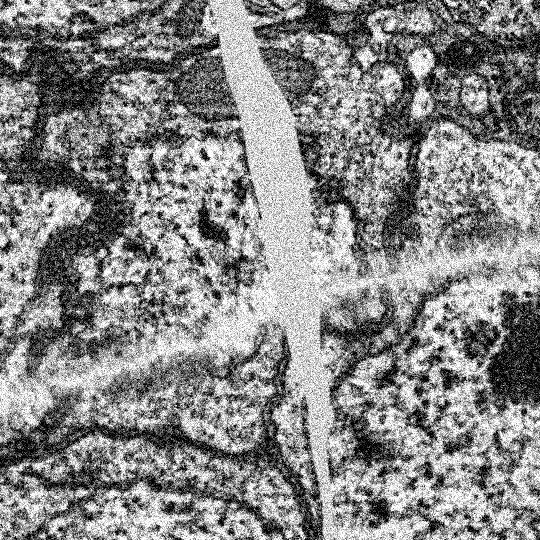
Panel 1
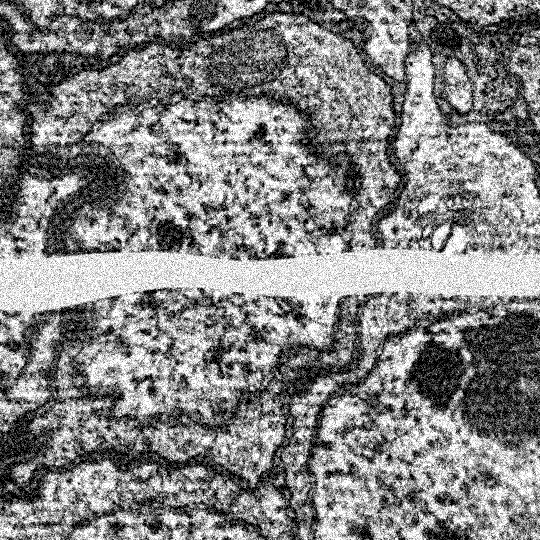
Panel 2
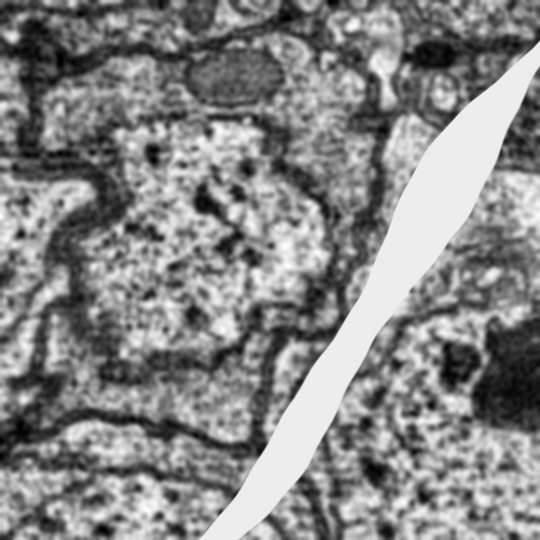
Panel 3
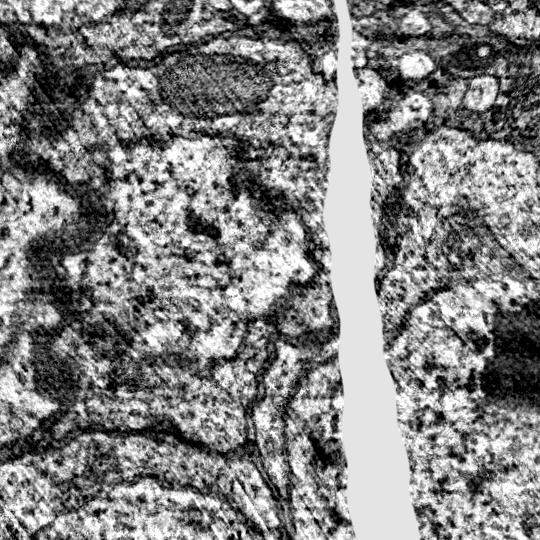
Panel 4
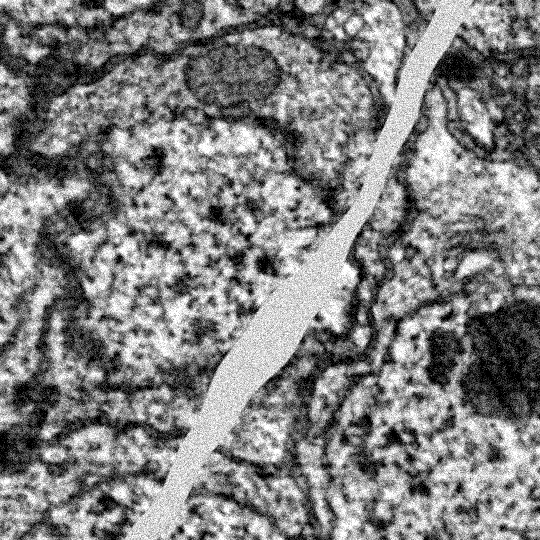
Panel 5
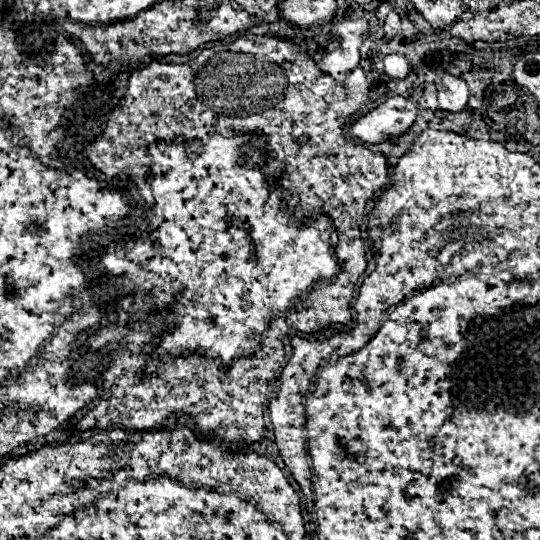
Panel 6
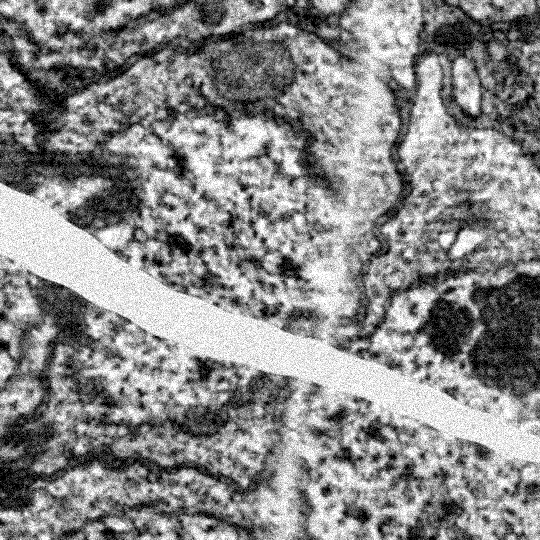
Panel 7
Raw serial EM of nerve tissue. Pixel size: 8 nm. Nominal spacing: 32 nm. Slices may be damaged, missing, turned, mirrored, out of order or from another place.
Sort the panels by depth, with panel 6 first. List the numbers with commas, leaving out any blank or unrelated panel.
6, 4, 1, 3, 5, 7, 2

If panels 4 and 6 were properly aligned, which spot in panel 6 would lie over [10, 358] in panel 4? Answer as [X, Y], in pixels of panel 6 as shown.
[41, 355]

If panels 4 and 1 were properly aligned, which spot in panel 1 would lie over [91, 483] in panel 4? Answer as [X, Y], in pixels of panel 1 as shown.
[86, 486]

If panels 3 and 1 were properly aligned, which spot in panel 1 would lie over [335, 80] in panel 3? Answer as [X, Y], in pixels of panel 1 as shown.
[374, 80]

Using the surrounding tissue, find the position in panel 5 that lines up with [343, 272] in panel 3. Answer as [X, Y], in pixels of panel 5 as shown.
[370, 290]

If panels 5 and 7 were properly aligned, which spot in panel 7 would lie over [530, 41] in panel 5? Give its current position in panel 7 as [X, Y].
[527, 9]

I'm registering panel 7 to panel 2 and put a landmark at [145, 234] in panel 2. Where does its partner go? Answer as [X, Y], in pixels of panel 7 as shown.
[155, 243]

